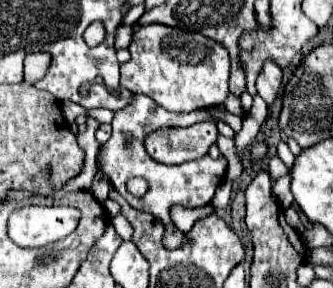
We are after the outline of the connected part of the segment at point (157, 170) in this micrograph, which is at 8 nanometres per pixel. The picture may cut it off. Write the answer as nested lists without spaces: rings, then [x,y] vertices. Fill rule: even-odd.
[[[134,93],[130,103],[114,113],[114,121],[112,121],[112,137],[100,145],[100,151],[96,155],[96,163],[98,169],[110,179],[110,183],[114,185],[114,189],[118,189],[118,193],[122,193],[122,197],[136,209],[142,213],[150,213],[154,215],[158,221],[162,221],[164,225],[164,235],[162,242],[166,249],[178,249],[184,239],[186,233],[180,231],[170,215],[170,209],[174,205],[182,205],[188,209],[194,207],[202,207],[208,205],[214,197],[216,187],[222,183],[226,169],[228,169],[228,161],[224,155],[220,155],[216,161],[208,155],[200,157],[198,161],[186,161],[180,165],[164,165],[154,161],[146,149],[144,149],[144,139],[150,135],[150,131],[166,127],[166,125],[174,125],[174,127],[188,127],[200,121],[214,121],[212,117],[212,109],[220,109],[226,113],[224,105],[214,105],[214,107],[206,107],[206,109],[198,109],[192,113],[170,113],[166,109],[162,109],[160,105],[156,105],[148,95],[144,93]],[[134,177],[142,177],[148,181],[148,191],[144,197],[134,197],[128,189],[126,183]]]

